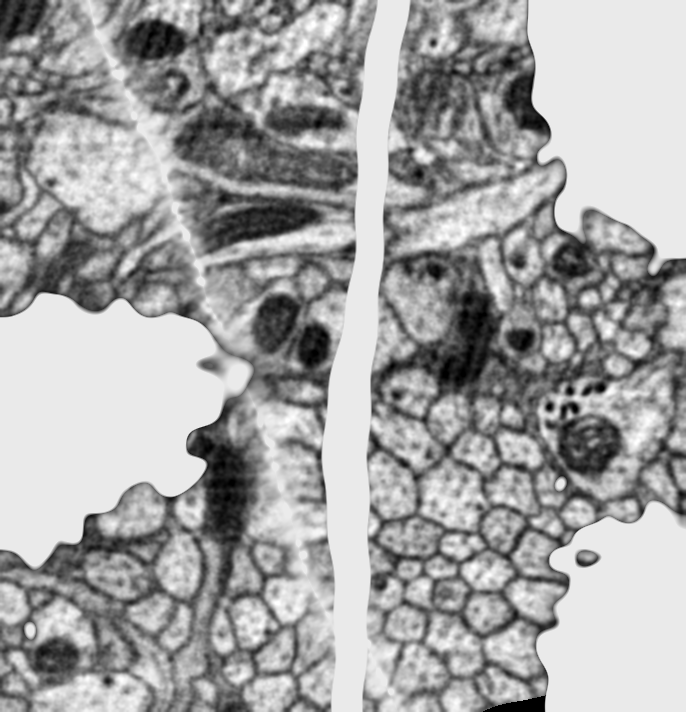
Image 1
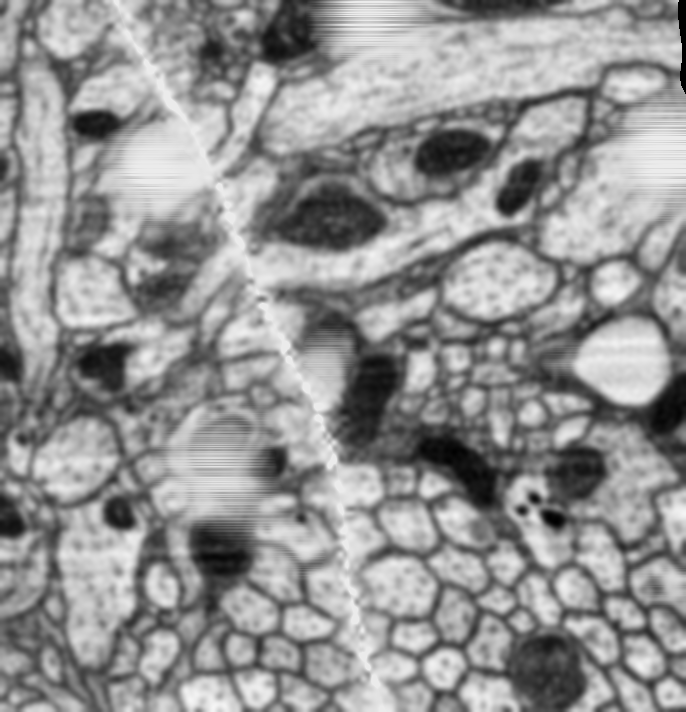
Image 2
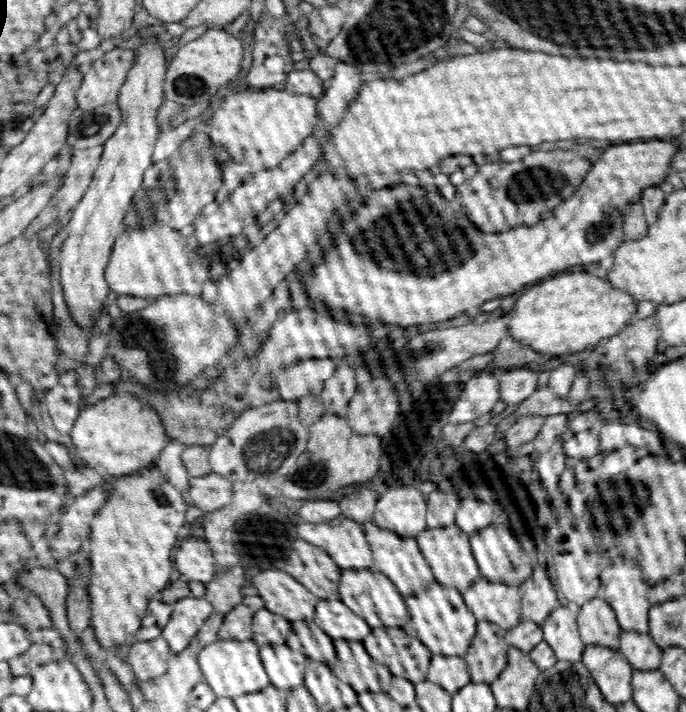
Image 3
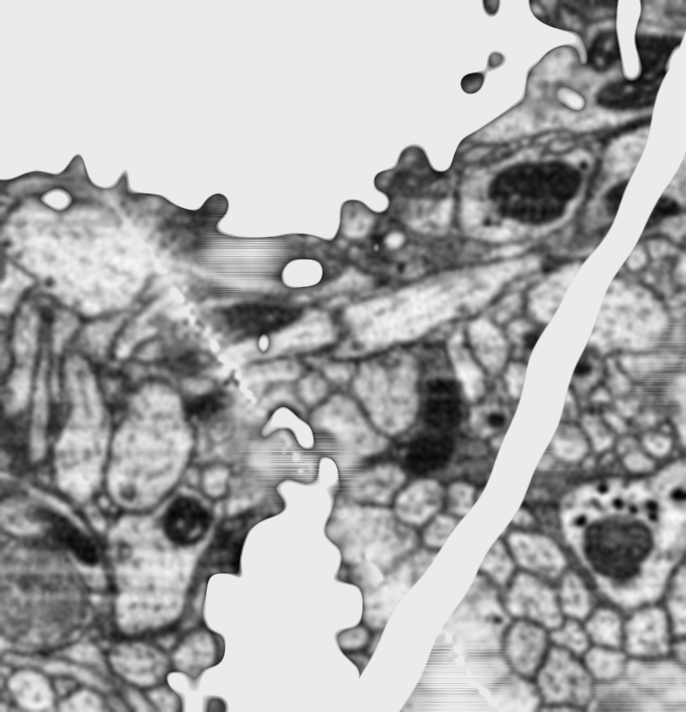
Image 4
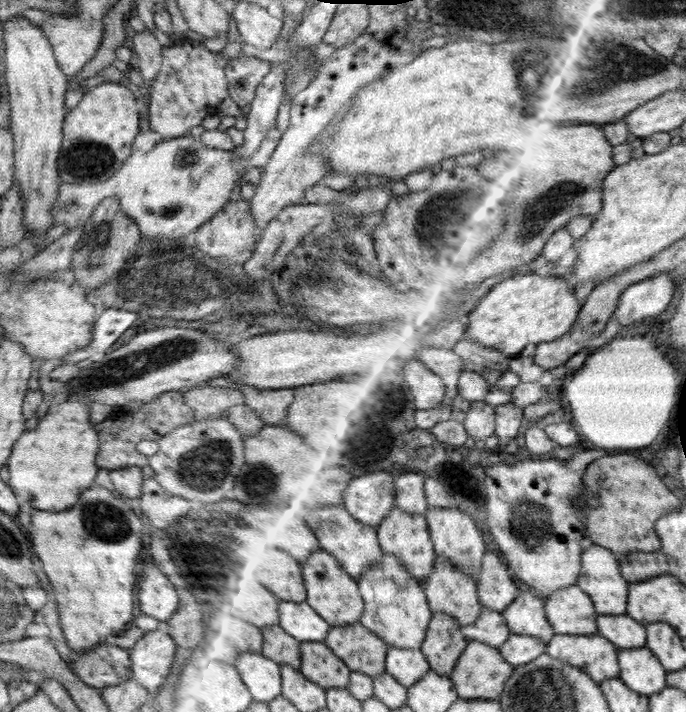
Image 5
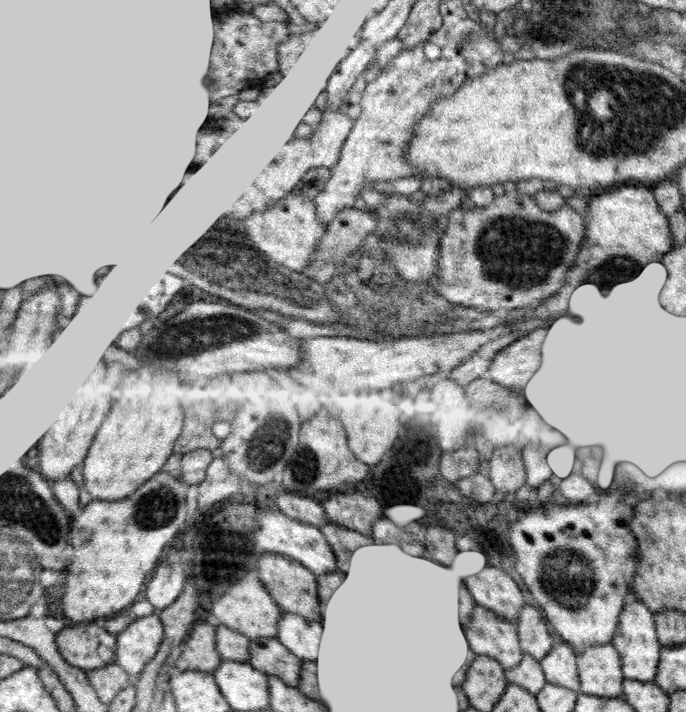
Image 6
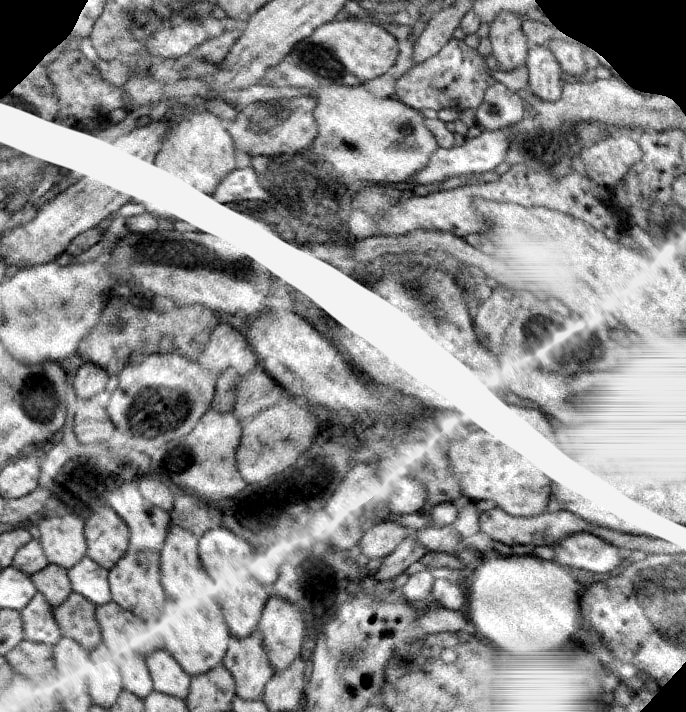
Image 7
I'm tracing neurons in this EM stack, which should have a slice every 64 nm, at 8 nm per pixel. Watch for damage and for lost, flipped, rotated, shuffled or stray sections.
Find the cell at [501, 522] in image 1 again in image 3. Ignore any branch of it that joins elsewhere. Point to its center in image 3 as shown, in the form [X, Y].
[488, 653]

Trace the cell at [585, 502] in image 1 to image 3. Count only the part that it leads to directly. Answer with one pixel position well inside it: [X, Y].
[561, 629]

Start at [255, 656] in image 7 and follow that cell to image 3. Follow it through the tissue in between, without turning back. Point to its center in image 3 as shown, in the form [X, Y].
[501, 604]

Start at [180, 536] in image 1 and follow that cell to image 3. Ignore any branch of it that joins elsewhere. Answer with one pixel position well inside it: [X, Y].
[192, 612]

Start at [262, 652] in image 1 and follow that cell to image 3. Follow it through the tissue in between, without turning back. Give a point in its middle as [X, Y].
[264, 708]

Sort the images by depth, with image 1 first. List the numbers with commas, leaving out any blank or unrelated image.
1, 4, 6, 5, 7, 2, 3

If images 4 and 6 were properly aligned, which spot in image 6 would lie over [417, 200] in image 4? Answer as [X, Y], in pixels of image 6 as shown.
[406, 247]

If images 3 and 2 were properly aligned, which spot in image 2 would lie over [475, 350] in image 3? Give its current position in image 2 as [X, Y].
[407, 322]

